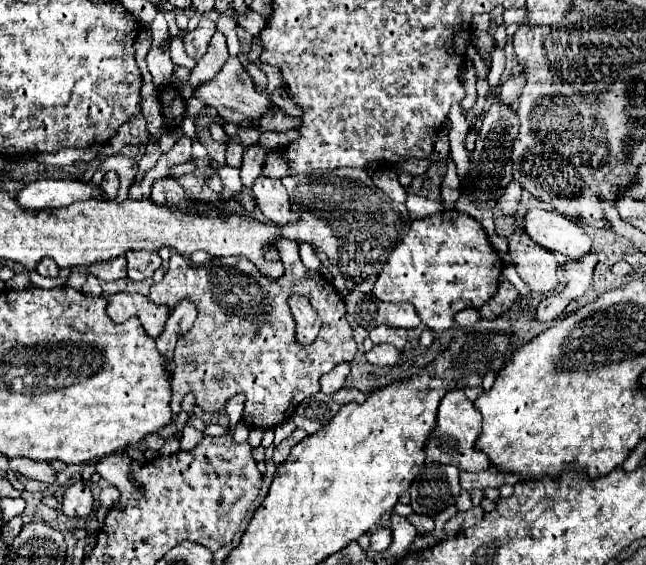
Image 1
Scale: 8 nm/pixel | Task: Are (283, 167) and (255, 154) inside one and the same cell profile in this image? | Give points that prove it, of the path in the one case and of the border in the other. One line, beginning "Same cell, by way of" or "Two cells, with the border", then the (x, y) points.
Two cells, with the border (262, 175), (265, 159), (267, 158), (267, 155), (270, 151)

